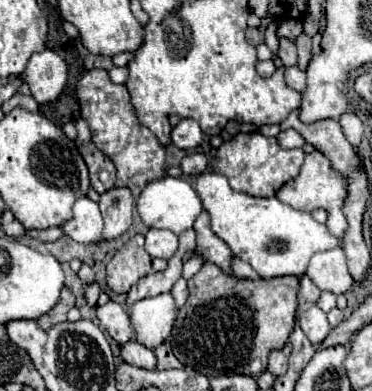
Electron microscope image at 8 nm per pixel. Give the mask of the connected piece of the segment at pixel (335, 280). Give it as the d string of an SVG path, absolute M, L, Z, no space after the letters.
M341 248L315 254L309 262L307 276L319 290L329 290L333 294L345 294L353 286L353 278L345 262L345 252Z

